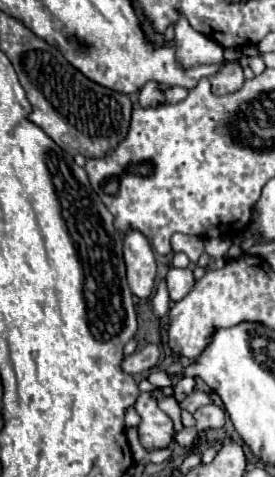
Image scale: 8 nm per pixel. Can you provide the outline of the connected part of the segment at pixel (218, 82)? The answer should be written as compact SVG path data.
M222 61L222 67L210 77L210 83L214 93L220 93L220 95L238 91L244 83L240 61Z

